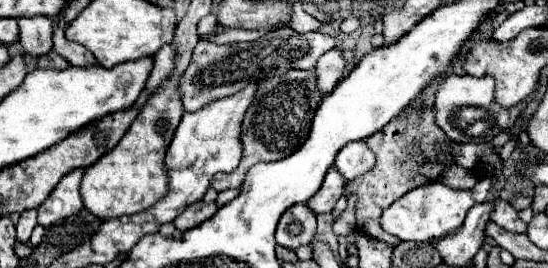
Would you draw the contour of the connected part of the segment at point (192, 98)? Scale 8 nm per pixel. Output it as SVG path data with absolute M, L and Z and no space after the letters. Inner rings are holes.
M288 26L270 30L254 42L238 42L238 44L230 44L230 46L218 46L218 44L200 40L194 48L192 62L180 80L184 110L196 112L218 98L236 94L238 90L246 88L248 84L258 84L260 80L266 80L272 76L282 76L284 72L288 72L292 68L312 70L314 64L318 62L318 58L324 52L332 50L334 46L336 46L336 40L328 34L320 34L320 32L300 34Z

